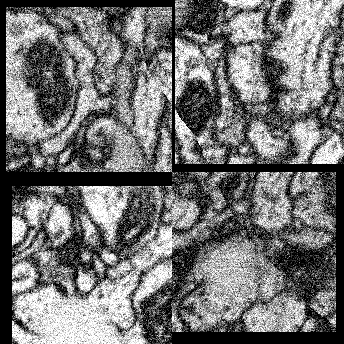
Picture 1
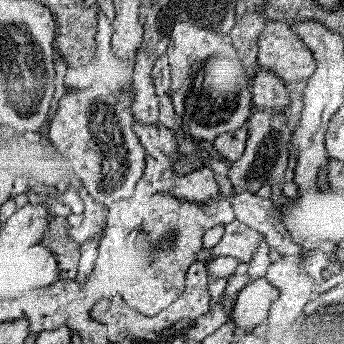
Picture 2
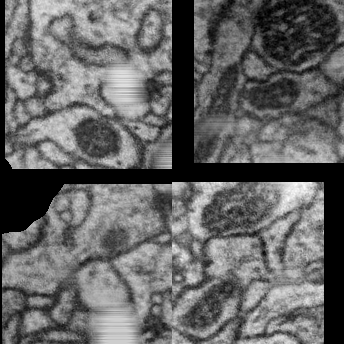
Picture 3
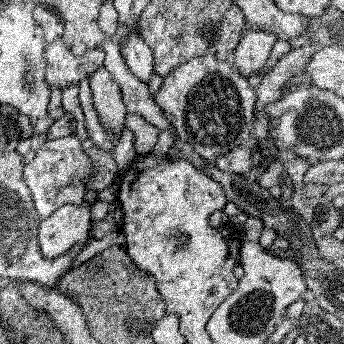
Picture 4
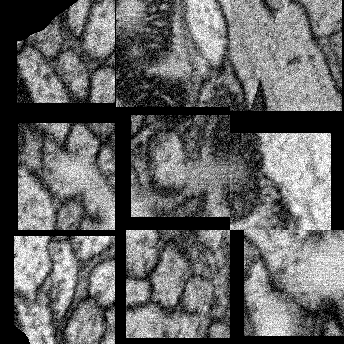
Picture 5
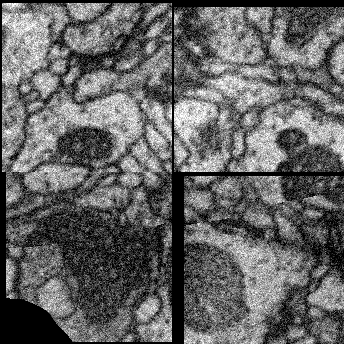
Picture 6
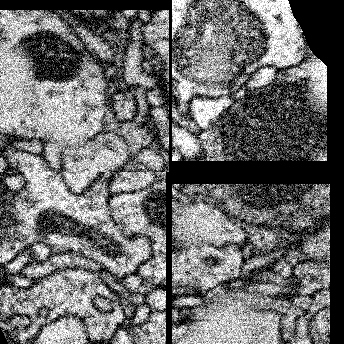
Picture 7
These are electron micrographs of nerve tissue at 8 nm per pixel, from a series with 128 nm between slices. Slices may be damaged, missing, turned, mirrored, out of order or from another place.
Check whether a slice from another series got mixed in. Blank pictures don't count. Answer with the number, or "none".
5

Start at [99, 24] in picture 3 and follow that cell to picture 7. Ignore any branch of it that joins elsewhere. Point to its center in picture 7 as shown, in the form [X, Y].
[209, 27]

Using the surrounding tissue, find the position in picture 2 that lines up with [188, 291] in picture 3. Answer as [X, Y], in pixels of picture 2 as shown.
[88, 157]

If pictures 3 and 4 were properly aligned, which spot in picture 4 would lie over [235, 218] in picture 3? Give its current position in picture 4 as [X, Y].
[39, 74]

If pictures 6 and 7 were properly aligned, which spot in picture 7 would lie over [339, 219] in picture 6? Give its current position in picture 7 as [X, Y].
[88, 32]

